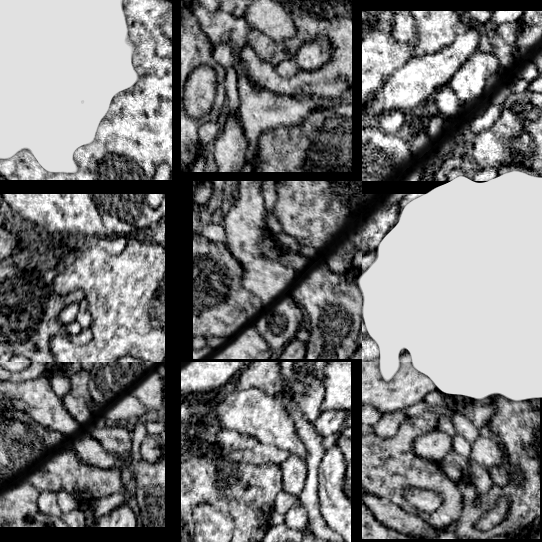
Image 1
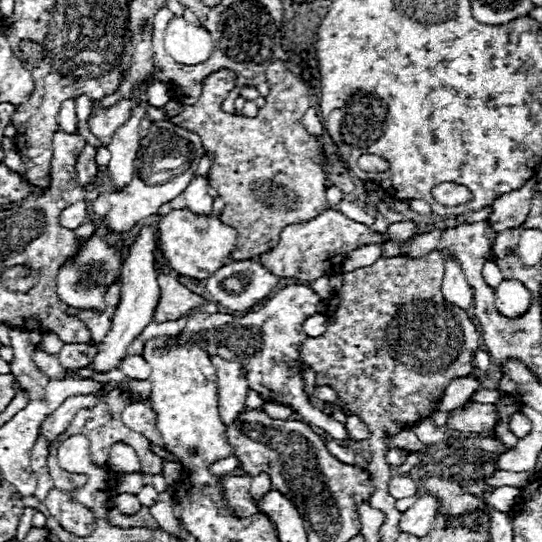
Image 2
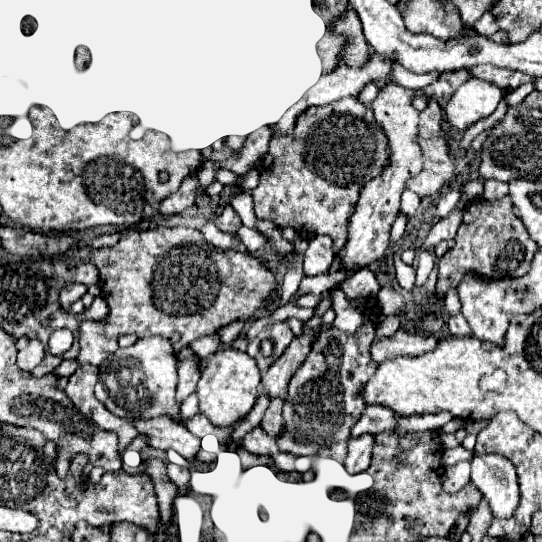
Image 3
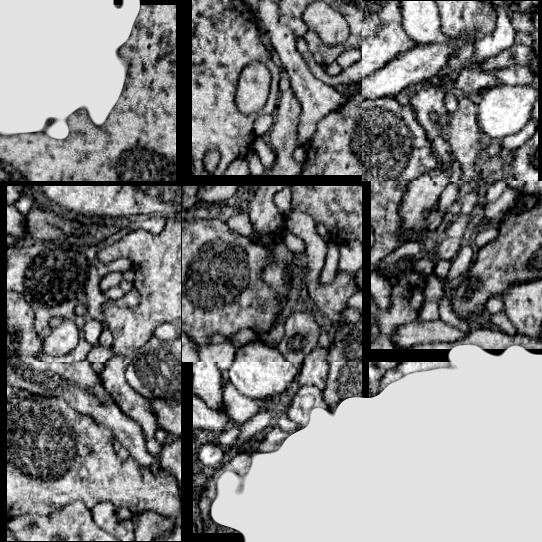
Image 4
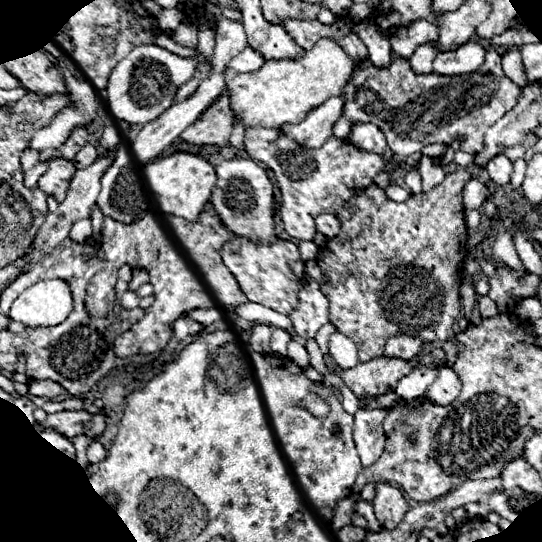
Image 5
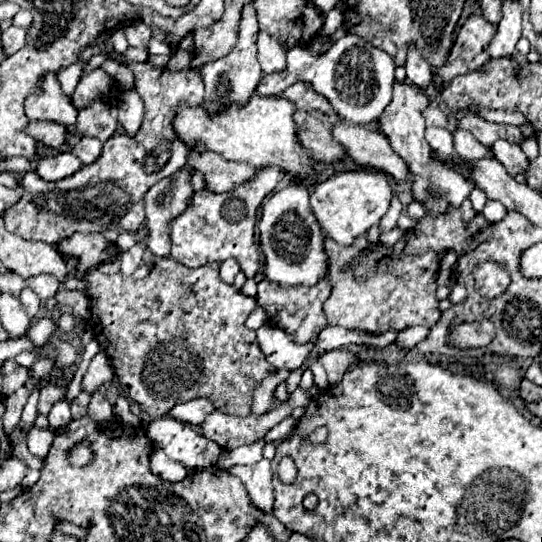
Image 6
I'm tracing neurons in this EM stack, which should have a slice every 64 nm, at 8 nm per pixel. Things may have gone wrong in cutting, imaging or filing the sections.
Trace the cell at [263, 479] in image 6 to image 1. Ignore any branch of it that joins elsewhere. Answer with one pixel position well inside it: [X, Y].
[219, 28]

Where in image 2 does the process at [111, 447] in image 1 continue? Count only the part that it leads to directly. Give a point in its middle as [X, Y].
[86, 169]

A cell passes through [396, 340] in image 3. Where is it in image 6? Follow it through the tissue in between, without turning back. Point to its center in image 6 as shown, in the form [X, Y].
[220, 175]

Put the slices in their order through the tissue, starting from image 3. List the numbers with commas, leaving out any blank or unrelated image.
3, 4, 1, 2, 5, 6

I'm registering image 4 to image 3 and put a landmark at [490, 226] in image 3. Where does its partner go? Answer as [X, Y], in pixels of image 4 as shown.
[534, 218]

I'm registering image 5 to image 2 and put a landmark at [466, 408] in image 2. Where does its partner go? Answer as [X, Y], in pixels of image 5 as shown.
[484, 280]

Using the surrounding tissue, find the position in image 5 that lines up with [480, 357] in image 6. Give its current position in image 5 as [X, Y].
[132, 367]

